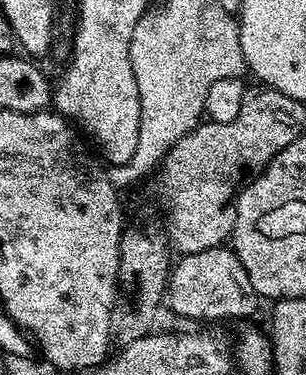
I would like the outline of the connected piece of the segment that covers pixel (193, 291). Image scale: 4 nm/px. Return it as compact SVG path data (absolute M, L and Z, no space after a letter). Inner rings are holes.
M224 245L182 256L169 272L165 303L183 319L243 319L258 309L261 296L253 289L234 250Z

